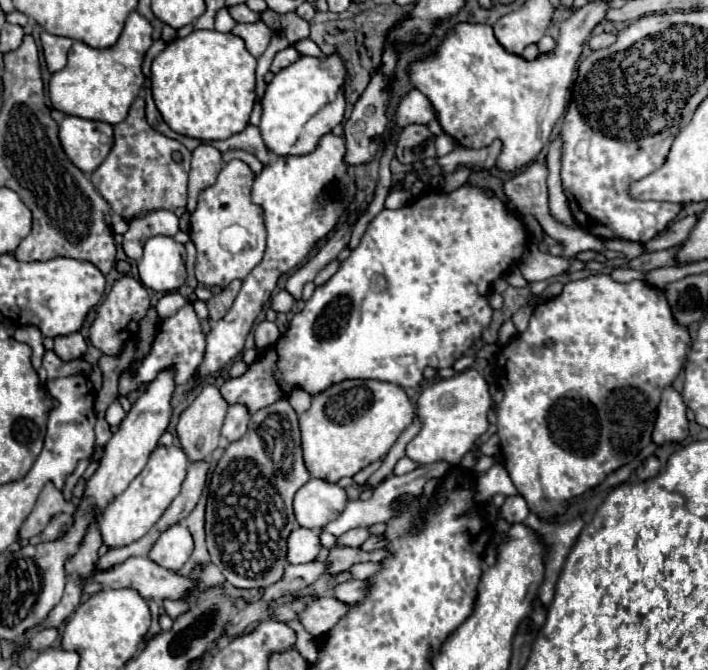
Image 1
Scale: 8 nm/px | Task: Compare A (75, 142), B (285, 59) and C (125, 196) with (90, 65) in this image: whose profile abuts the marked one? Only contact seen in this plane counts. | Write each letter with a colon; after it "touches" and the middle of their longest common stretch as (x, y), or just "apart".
A: touches (89, 119)
B: apart
C: touches (128, 111)

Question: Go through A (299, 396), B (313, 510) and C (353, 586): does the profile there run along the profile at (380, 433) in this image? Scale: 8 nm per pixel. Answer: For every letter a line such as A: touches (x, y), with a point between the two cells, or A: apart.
A: touches (307, 409)
B: touches (324, 479)
C: apart

